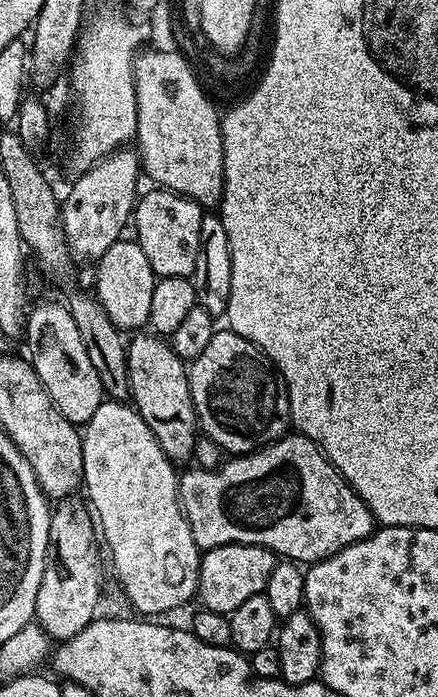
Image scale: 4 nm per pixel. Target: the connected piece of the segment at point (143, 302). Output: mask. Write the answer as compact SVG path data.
M132 238L118 239L114 242L114 246L110 246L110 250L106 250L106 254L102 254L100 259L95 261L94 265L96 268L94 297L105 310L113 326L119 330L125 330L125 328L143 329L150 318L150 301L154 295L154 286L158 277L154 274L150 262L146 259L146 253L142 251L142 246Z

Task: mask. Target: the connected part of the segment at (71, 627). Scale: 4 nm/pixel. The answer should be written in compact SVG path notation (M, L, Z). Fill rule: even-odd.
M76 498L61 500L50 512L48 557L42 570L42 582L38 586L34 620L56 642L74 638L74 634L86 630L90 621L98 616L96 607L100 604L100 583L104 580L100 552L96 549L98 528L93 513L81 504Z

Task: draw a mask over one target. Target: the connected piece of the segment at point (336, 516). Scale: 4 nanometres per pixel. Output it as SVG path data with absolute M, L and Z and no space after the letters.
M289 434L281 440L276 440L273 444L267 444L265 448L258 448L255 452L246 452L233 455L225 459L224 463L218 468L206 470L205 468L189 467L189 472L181 471L178 476L178 487L180 490L180 508L184 511L184 516L188 519L190 534L194 534L194 542L201 550L214 547L222 547L227 544L261 544L264 548L269 548L275 552L277 557L293 561L301 566L311 566L338 554L346 546L366 538L374 530L372 512L362 502L362 498L354 491L346 481L344 475L333 466L332 461L320 451L319 444L303 434Z

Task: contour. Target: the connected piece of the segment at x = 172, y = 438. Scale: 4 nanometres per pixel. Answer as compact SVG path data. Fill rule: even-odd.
M144 334L133 335L136 337L132 341L129 339L126 344L129 390L133 407L146 424L150 426L151 432L170 460L179 462L179 460L188 459L189 461L195 453L198 439L198 421L196 419L196 408L193 406L192 395L190 394L190 386L188 385L188 370L185 361L181 360L180 355L172 349L172 345L167 339L156 334L140 335Z

